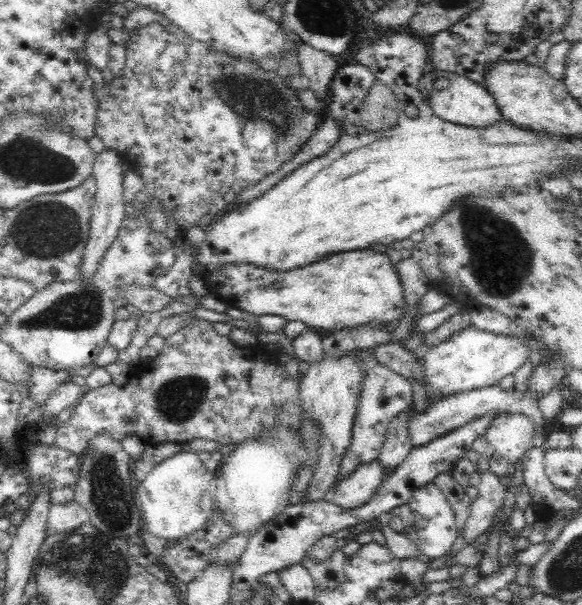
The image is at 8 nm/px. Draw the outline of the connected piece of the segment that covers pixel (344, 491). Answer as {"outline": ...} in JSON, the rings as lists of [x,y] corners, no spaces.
{"outline":[[[372,460],[352,472],[350,477],[340,481],[337,491],[329,500],[343,509],[354,509],[364,505],[378,492],[384,481],[384,466],[380,460]]]}

